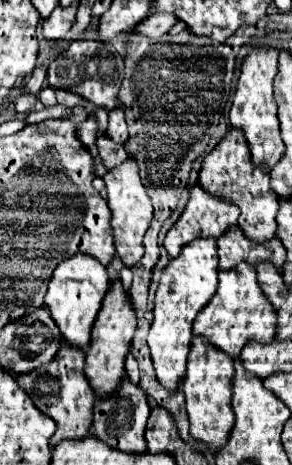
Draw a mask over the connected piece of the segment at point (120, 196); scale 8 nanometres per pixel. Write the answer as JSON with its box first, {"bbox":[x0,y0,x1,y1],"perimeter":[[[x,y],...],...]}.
{"bbox":[103,158,153,268],"perimeter":[[[131,158],[125,160],[125,164],[121,164],[121,168],[117,168],[117,172],[107,172],[103,176],[103,180],[105,180],[105,188],[107,188],[107,202],[109,202],[109,208],[111,208],[111,228],[113,228],[115,250],[117,250],[123,266],[133,268],[133,266],[139,264],[139,260],[145,254],[143,236],[149,228],[149,222],[153,220],[151,200],[147,196],[145,186],[141,184],[137,164]]]}

